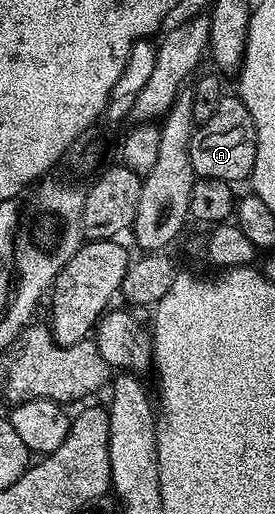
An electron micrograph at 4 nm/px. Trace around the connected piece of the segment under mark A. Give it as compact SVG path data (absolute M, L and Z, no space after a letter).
M221 95L218 110L210 114L206 123L199 125L190 138L190 162L197 177L222 178L229 182L247 181L252 174L256 157L256 131L250 110L239 95Z

